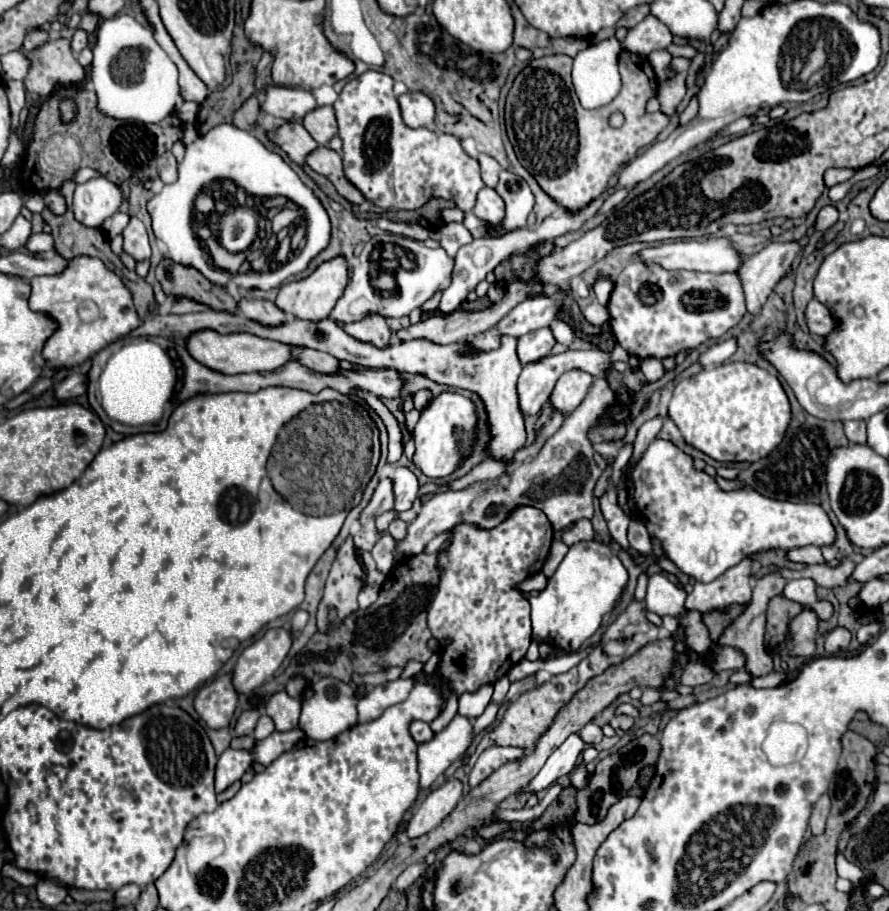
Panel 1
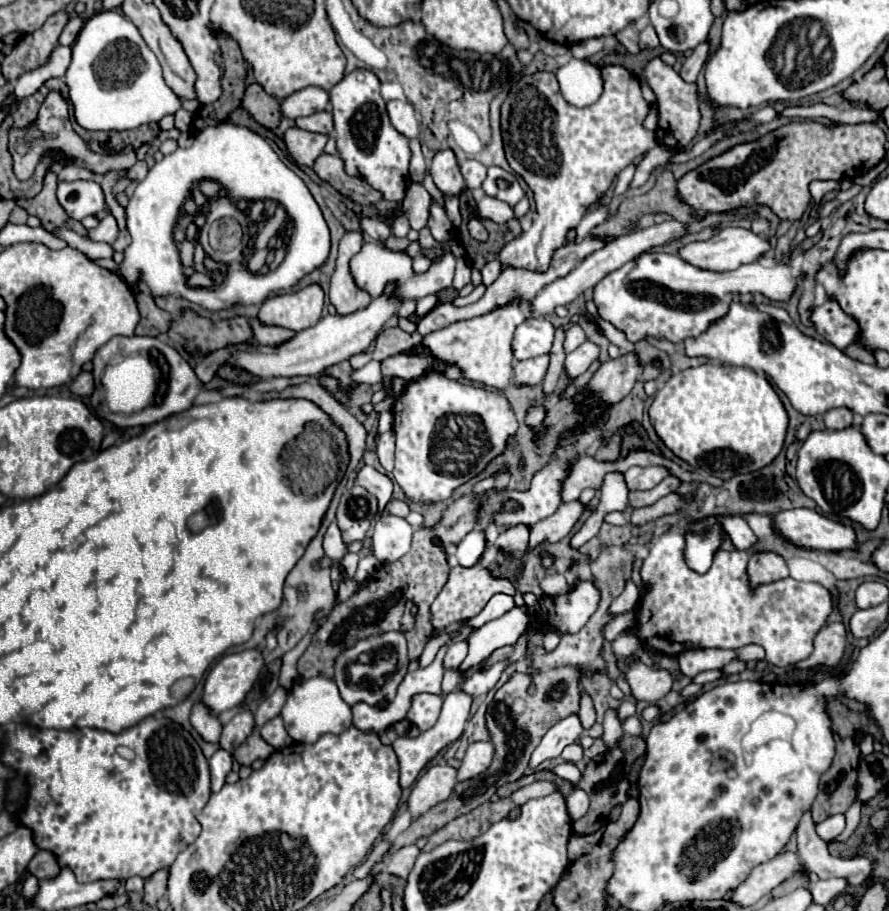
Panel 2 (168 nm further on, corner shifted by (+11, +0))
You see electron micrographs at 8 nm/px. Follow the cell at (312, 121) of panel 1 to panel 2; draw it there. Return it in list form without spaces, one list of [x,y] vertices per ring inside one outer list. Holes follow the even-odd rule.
[[[315,112],[311,116],[297,118],[297,128],[331,136],[333,134],[333,116],[331,116],[331,112]]]

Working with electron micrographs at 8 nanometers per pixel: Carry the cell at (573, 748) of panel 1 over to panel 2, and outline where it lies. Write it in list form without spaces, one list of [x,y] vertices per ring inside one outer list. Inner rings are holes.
[[[579,714],[565,716],[563,720],[559,720],[557,724],[553,724],[547,730],[541,744],[531,754],[529,766],[535,770],[543,760],[557,758],[567,744],[573,744],[581,738],[581,732],[583,732],[583,726],[581,726],[581,720],[579,720]]]

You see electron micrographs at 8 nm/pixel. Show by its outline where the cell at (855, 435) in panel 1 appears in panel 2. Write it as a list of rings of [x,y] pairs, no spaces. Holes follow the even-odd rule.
[[[831,408],[823,414],[823,422],[829,430],[845,428],[845,424],[853,424],[853,412],[849,408]]]

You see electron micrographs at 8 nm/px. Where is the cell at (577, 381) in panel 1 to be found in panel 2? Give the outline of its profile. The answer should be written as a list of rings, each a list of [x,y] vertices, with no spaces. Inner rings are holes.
[[[585,340],[579,348],[569,352],[565,358],[565,368],[567,368],[569,376],[571,378],[581,376],[591,366],[591,362],[597,360],[597,356],[599,356],[599,346],[593,344],[591,340]]]

